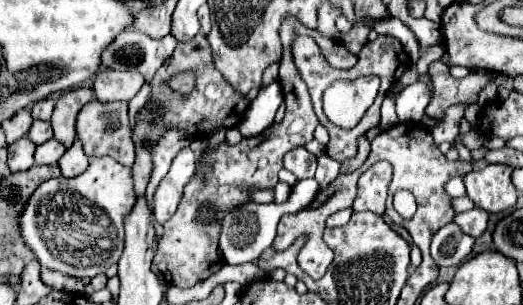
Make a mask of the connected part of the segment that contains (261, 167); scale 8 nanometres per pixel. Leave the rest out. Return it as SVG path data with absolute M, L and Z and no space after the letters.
M287 17L281 27L281 41L283 41L283 57L281 57L281 69L279 69L279 81L285 93L285 103L287 111L281 123L273 123L267 131L263 131L257 137L251 139L241 139L237 145L227 145L225 141L217 149L207 149L201 153L199 161L209 167L205 175L195 171L193 179L185 185L183 199L179 203L179 209L175 215L163 223L163 235L157 239L157 251L153 263L157 269L163 273L165 281L179 287L187 289L193 287L199 281L205 281L209 275L219 271L217 261L223 263L219 255L219 231L221 231L221 213L225 215L227 211L239 207L239 191L257 191L257 189L269 189L275 187L277 173L283 169L283 155L295 147L305 145L307 141L313 139L313 131L319 125L317 115L313 111L311 95L307 91L307 85L301 79L301 73L297 71L293 63L293 39L297 35L309 35L315 39L319 47L331 47L331 51L321 53L330 65L337 69L351 69L357 63L357 55L349 53L339 41L327 39L319 35L315 29L303 27L297 19Z

